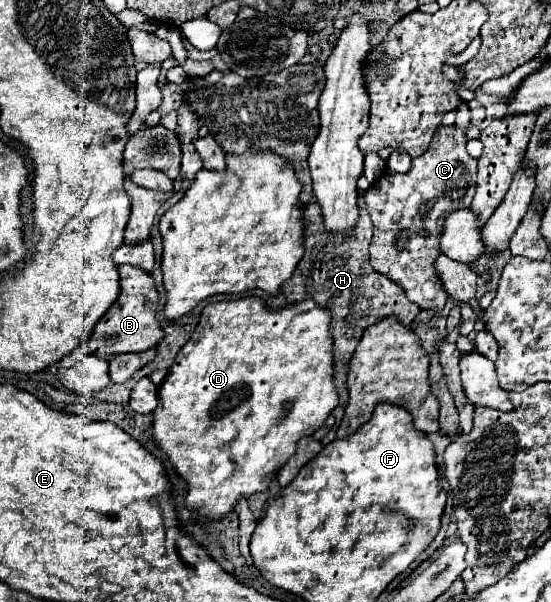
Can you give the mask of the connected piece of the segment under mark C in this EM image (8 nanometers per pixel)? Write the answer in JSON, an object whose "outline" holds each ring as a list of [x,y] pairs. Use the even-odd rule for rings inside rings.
{"outline":[[[440,126],[430,148],[412,160],[412,168],[406,174],[384,170],[364,194],[374,222],[370,244],[372,268],[394,280],[424,310],[442,310],[448,300],[448,292],[434,268],[440,256],[438,240],[442,238],[442,224],[450,212],[468,208],[476,190],[476,160],[466,152],[466,142],[466,130]]]}

